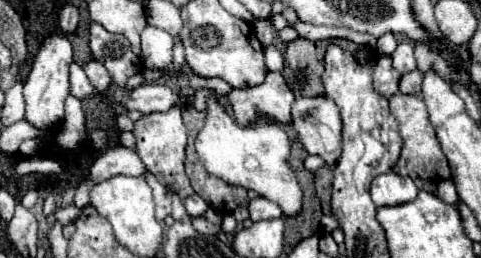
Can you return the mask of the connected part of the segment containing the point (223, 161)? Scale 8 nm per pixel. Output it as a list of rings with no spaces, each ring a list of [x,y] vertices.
[[[211,98],[207,108],[207,122],[195,140],[199,160],[209,174],[235,184],[247,190],[255,190],[259,196],[275,202],[285,216],[295,216],[301,212],[303,192],[295,178],[295,172],[289,168],[289,136],[285,128],[267,118],[259,118],[251,126],[239,126],[221,104]]]

